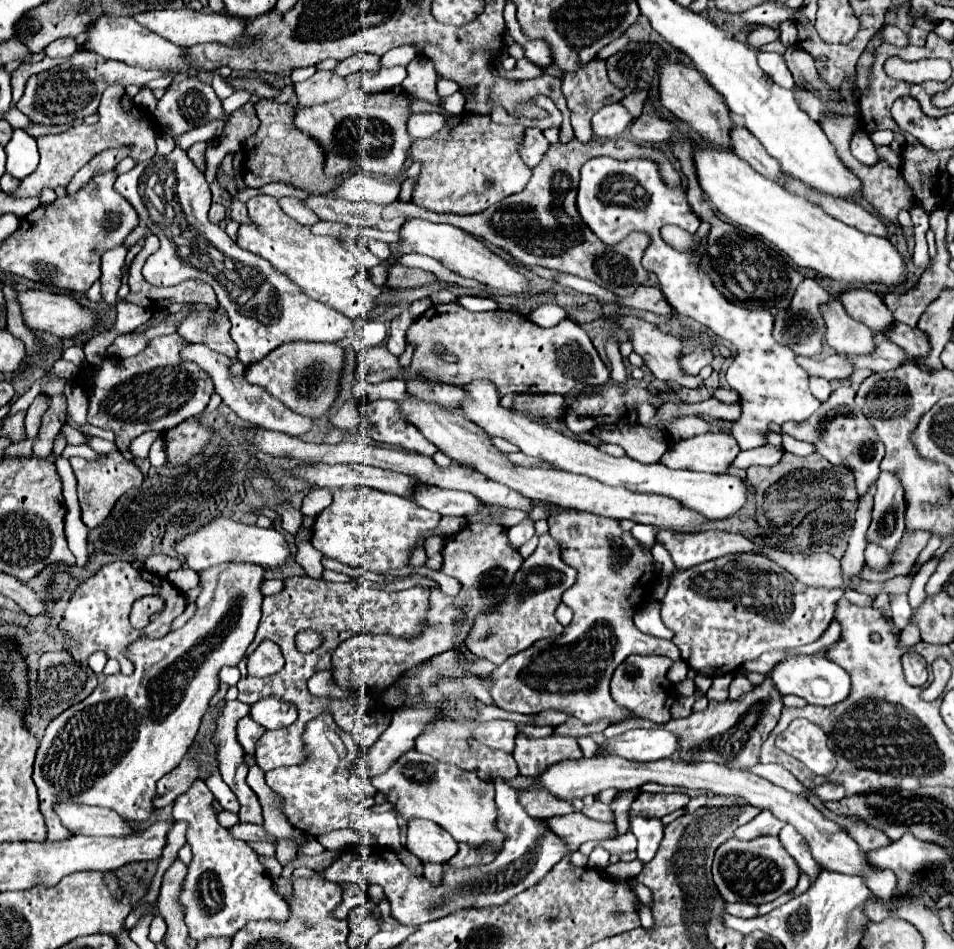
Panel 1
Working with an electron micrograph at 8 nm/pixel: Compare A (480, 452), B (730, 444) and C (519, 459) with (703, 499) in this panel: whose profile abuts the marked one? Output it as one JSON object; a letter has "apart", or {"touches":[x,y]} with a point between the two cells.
{"A":{"touches":[632,491]},"B":{"touches":[690,470]},"C":{"touches":[535,457]}}

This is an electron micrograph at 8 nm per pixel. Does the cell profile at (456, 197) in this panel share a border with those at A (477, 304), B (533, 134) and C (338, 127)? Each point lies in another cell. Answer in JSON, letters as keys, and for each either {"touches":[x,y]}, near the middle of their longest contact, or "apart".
{"A":"apart","B":{"touches":[518,151]},"C":{"touches":[411,147]}}

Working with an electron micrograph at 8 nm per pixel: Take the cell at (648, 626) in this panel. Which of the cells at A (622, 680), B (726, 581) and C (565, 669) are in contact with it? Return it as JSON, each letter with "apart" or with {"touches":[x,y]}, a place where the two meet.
{"A":"apart","B":{"touches":[663,622]},"C":{"touches":[642,631]}}

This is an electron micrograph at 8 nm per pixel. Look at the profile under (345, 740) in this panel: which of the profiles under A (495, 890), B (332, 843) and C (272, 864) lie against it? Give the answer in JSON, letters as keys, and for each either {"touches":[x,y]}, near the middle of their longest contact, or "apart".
{"A":{"touches":[387,848]},"B":{"touches":[351,829]},"C":"apart"}

